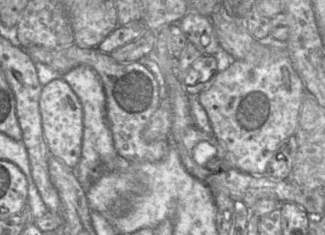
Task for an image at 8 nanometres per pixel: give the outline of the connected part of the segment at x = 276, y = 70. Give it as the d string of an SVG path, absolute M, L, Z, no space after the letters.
M274 45L274 55L268 62L253 64L231 59L218 71L211 87L197 98L208 115L214 136L232 155L233 166L251 175L264 175L279 146L295 135L306 95L285 46Z

